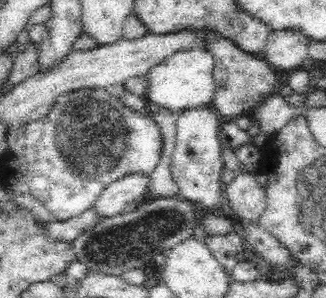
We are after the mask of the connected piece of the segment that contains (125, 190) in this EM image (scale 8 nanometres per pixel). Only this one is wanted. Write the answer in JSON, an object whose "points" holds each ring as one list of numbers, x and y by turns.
{"points":[[127,173,105,187,94,203,99,216,109,218,122,214,127,204,138,201,149,185,150,176,144,173]]}

